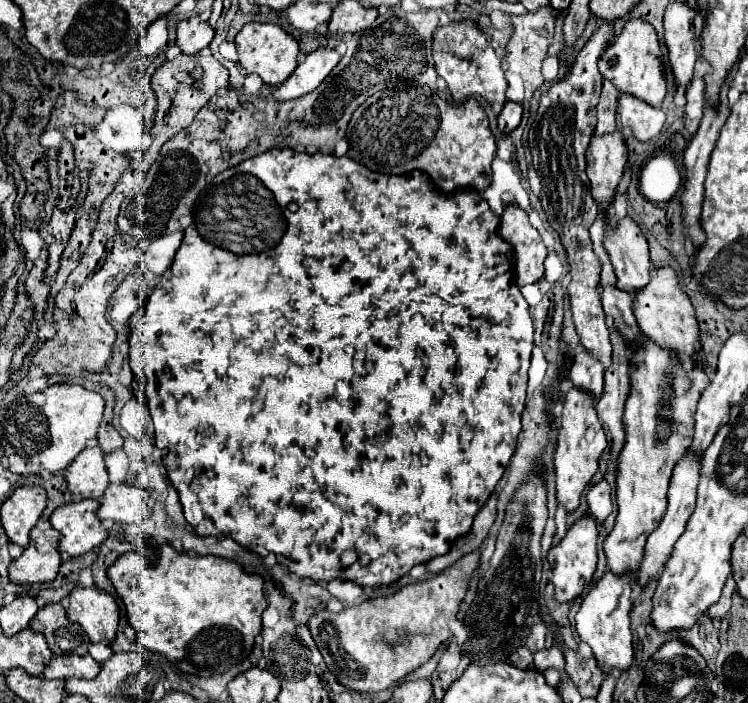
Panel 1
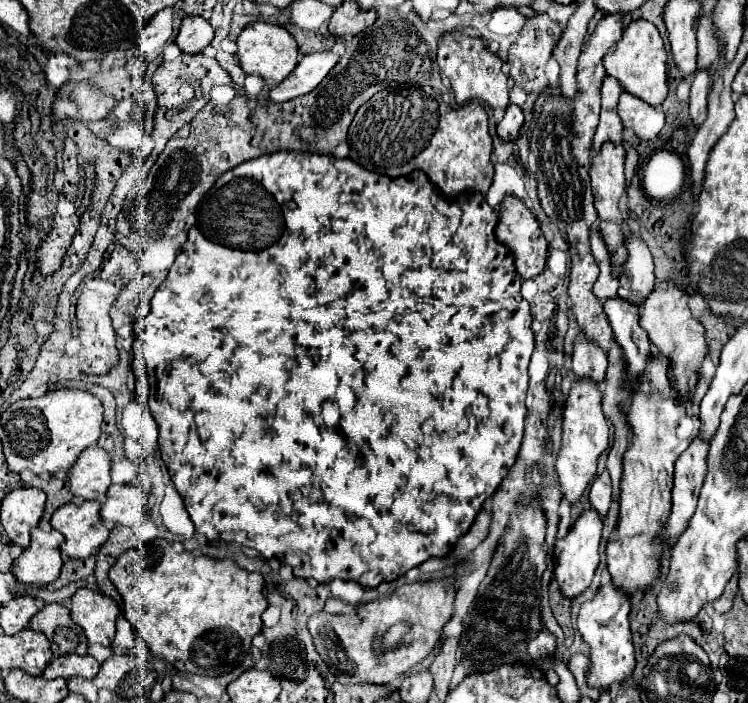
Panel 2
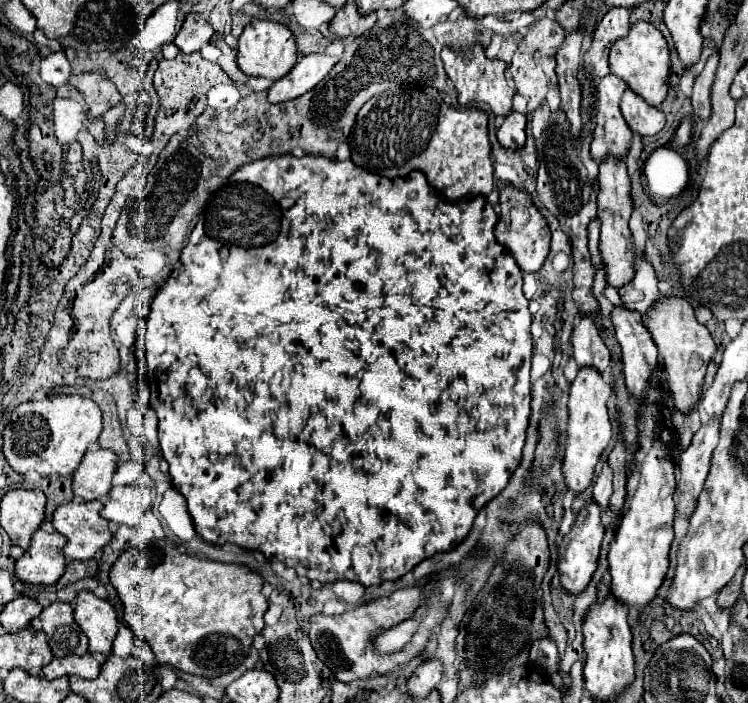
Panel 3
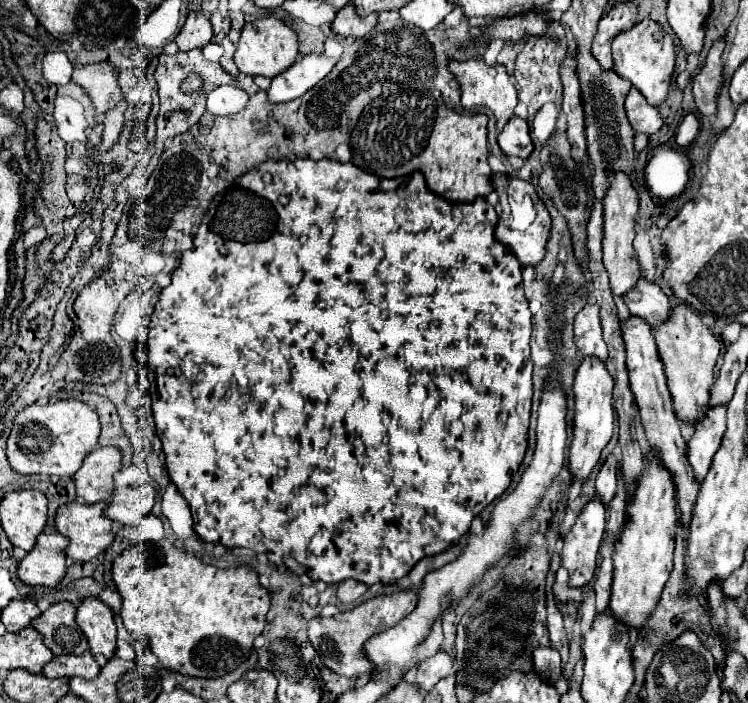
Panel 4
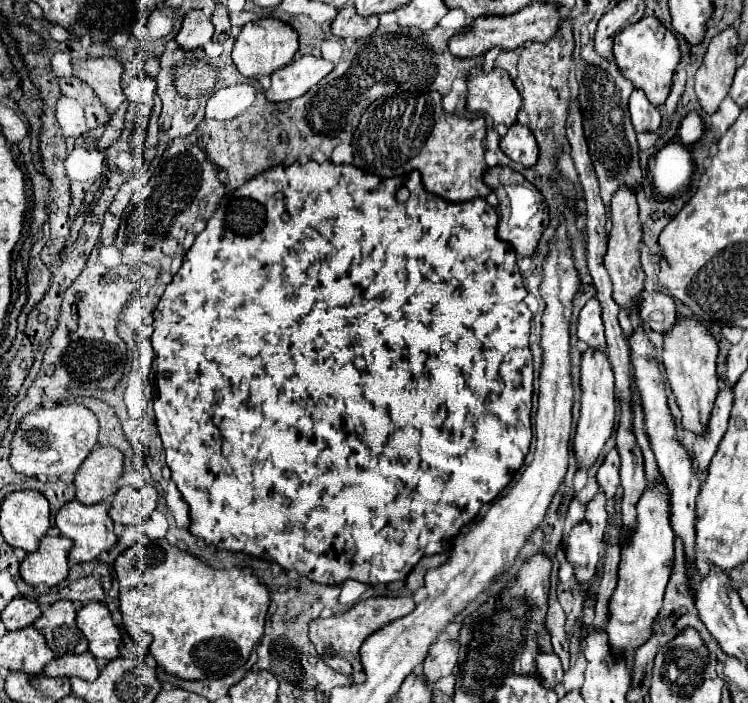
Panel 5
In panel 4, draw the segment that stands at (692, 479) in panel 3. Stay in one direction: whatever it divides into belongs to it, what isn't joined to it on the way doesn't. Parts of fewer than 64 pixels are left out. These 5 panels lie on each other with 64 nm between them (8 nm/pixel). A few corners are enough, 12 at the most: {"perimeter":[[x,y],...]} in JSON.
{"perimeter":[[726,406],[696,424],[686,458],[704,480],[726,428]]}

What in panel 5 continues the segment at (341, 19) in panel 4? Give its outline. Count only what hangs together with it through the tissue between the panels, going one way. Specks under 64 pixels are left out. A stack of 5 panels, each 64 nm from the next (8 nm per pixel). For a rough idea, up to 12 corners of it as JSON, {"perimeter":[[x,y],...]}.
{"perimeter":[[354,6],[338,10],[332,34],[364,38],[378,28],[378,16],[362,18]]}

